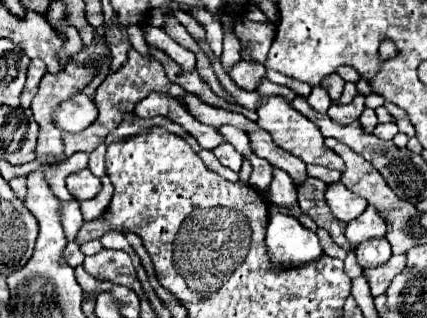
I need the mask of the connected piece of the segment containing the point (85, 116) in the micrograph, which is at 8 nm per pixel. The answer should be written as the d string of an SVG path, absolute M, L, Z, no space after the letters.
M78 92L70 100L64 100L60 108L56 108L56 126L68 132L82 132L98 118L98 110L92 104L92 98Z

